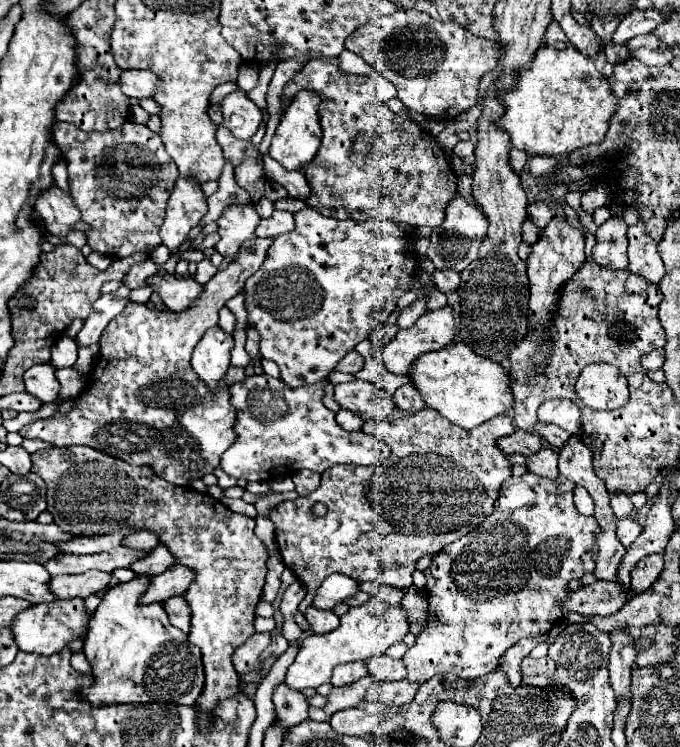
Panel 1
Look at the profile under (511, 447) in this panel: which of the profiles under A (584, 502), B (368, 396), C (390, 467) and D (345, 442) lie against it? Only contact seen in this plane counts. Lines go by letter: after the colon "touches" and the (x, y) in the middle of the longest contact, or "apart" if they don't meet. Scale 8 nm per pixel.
A: apart
B: apart
C: touches (503, 437)
D: apart

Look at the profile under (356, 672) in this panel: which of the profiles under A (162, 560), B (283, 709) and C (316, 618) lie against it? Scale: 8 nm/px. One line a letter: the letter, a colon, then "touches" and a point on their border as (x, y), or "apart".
A: apart
B: apart
C: apart

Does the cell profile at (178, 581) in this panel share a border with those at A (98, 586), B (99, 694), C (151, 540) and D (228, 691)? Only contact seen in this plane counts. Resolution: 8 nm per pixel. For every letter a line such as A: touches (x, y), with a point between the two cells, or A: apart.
A: apart
B: touches (146, 591)
C: apart
D: touches (191, 570)

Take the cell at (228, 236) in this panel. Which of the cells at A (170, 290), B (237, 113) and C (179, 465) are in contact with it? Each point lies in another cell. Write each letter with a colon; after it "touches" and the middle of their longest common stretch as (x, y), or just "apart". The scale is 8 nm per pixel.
A: apart
B: apart
C: touches (241, 247)

